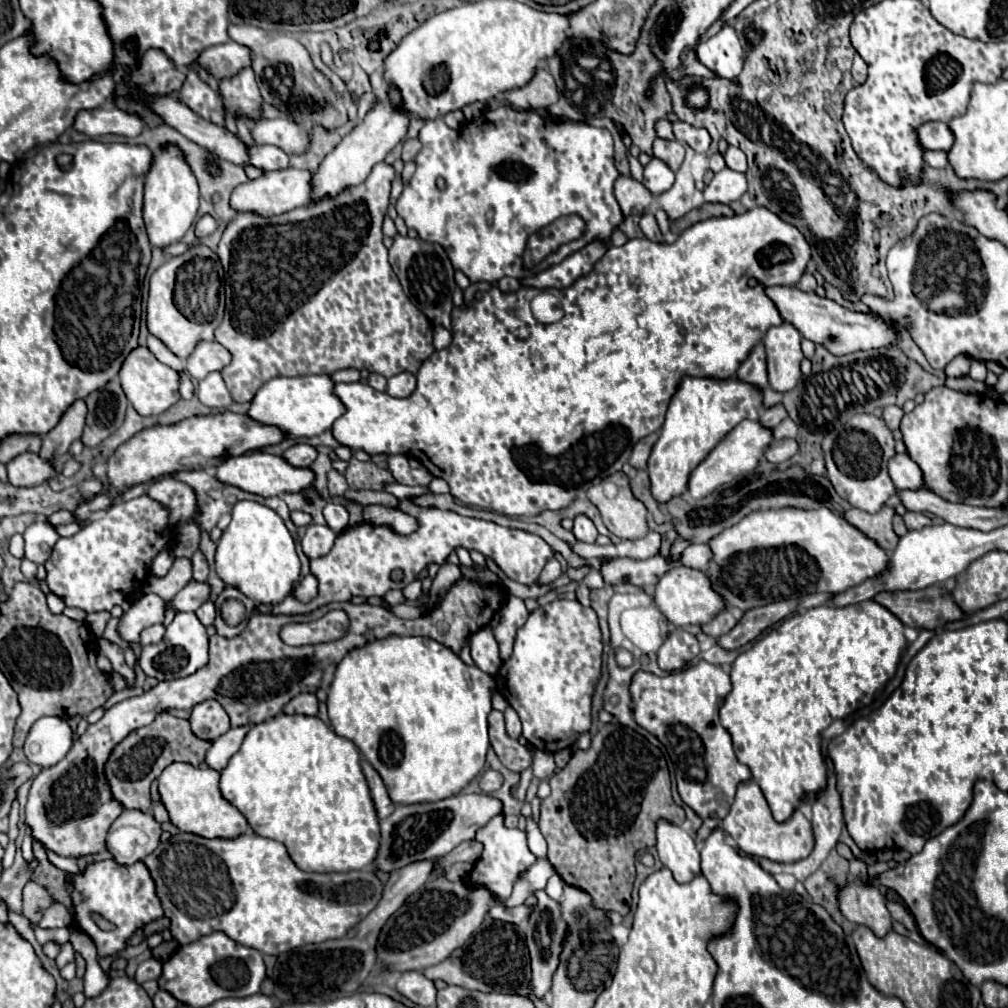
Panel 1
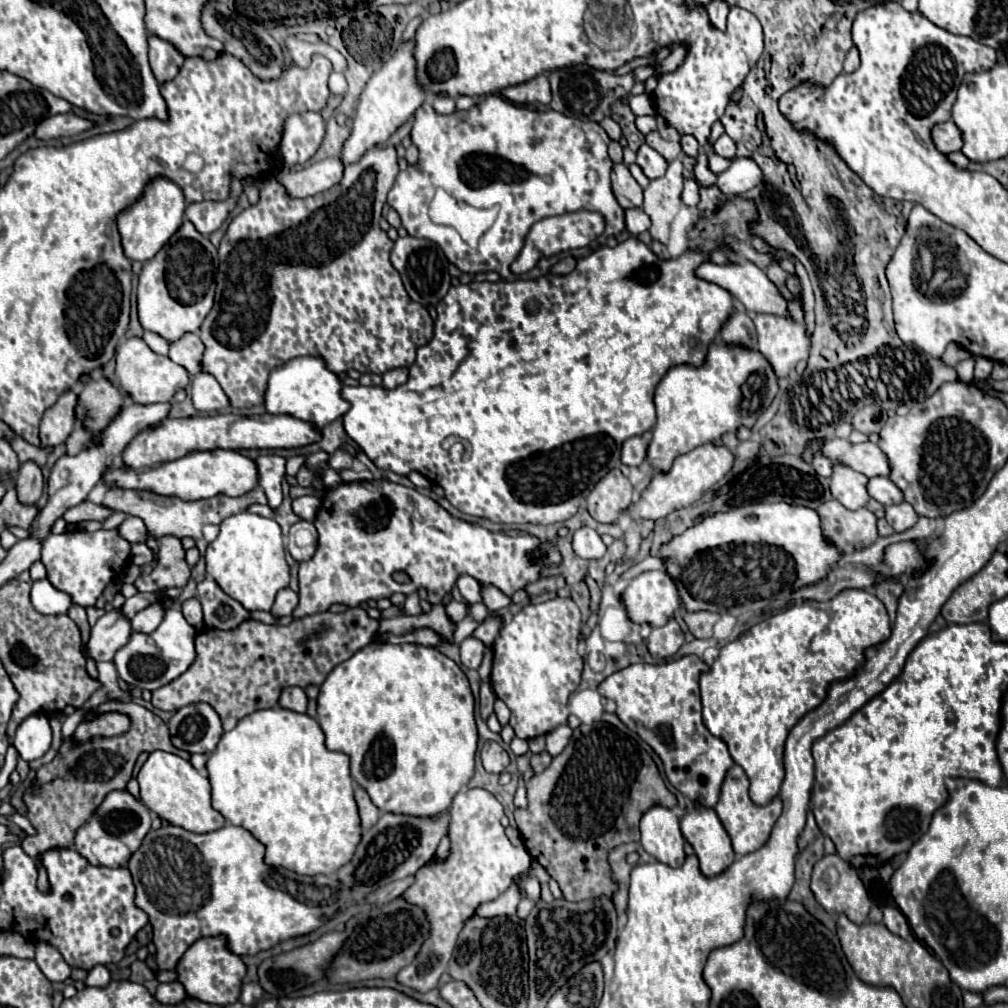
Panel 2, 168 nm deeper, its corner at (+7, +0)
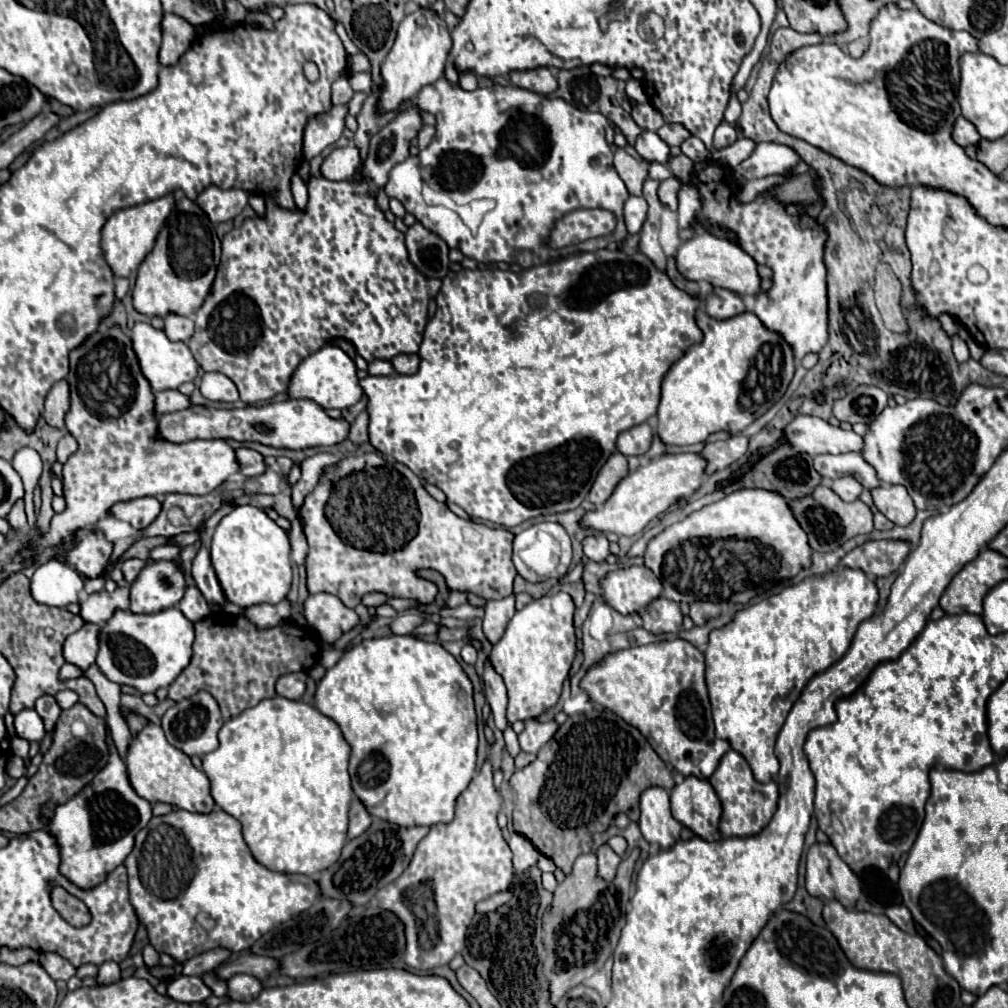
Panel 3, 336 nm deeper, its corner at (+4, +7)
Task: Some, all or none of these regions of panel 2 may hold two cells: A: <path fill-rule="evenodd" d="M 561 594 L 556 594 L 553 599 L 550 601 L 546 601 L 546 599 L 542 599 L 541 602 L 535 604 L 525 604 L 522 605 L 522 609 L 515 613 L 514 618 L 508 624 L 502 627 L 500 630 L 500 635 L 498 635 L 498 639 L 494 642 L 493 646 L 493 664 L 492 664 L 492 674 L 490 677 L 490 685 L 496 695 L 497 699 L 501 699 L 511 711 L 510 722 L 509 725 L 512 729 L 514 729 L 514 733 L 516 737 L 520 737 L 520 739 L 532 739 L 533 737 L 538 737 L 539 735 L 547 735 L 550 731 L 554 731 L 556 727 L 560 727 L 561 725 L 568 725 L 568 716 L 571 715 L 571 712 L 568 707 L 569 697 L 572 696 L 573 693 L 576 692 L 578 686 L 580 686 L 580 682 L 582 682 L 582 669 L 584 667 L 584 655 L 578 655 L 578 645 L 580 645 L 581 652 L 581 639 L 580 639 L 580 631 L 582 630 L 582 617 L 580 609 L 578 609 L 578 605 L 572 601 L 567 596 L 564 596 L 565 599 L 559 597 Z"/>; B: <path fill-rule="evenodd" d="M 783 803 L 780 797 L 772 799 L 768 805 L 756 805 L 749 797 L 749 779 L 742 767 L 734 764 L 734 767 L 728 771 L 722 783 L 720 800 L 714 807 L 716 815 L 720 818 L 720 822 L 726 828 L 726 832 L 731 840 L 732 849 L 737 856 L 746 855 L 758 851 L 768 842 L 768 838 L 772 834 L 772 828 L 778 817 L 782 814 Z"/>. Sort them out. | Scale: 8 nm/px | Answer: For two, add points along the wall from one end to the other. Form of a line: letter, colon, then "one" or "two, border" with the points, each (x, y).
A: one
B: one

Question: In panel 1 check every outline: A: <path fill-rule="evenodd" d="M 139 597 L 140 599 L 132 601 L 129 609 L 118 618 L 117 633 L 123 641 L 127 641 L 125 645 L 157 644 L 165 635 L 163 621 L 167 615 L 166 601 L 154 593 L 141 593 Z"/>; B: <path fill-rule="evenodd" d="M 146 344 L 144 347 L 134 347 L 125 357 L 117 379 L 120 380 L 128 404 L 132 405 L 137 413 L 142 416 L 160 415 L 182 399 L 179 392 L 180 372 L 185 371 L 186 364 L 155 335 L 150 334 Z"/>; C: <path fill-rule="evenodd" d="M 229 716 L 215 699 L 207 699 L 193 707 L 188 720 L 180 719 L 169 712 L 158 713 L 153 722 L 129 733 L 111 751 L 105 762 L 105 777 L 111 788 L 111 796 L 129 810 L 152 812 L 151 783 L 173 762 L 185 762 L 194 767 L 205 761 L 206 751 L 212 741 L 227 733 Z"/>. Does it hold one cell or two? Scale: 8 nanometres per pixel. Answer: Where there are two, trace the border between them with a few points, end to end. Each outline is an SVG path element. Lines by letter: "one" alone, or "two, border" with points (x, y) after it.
A: two, border (162, 622), (147, 626), (140, 633), (140, 642)
B: two, border (146, 346), (159, 360), (179, 372)
C: two, border (188, 719), (190, 730), (197, 737), (211, 741)

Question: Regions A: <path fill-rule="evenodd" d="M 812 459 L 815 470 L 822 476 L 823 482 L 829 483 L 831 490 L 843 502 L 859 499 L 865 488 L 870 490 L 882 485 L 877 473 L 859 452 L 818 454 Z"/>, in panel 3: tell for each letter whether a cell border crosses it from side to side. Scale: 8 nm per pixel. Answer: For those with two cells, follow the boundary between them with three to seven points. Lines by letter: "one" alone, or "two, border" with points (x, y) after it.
A: two, border (828, 482), (843, 475), (852, 475), (864, 488)

